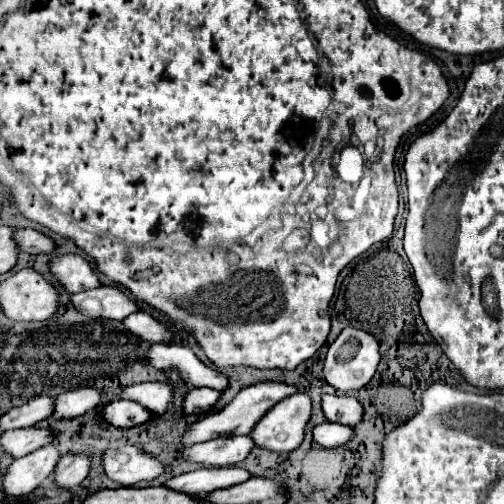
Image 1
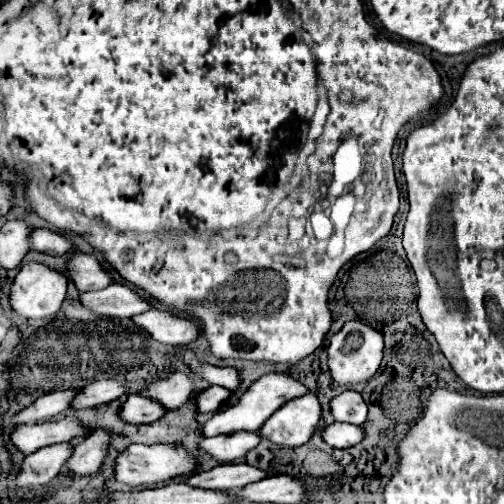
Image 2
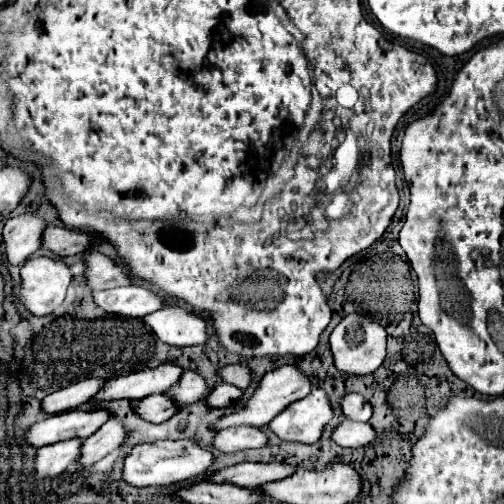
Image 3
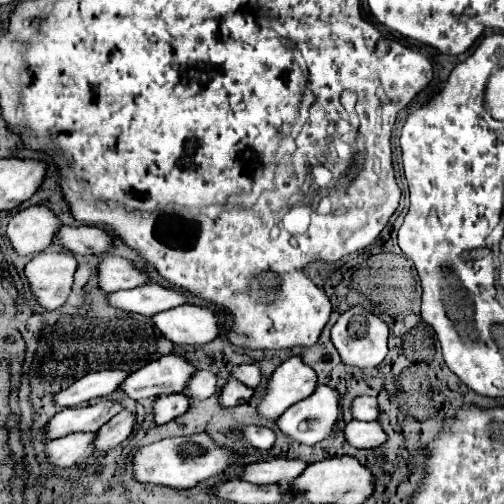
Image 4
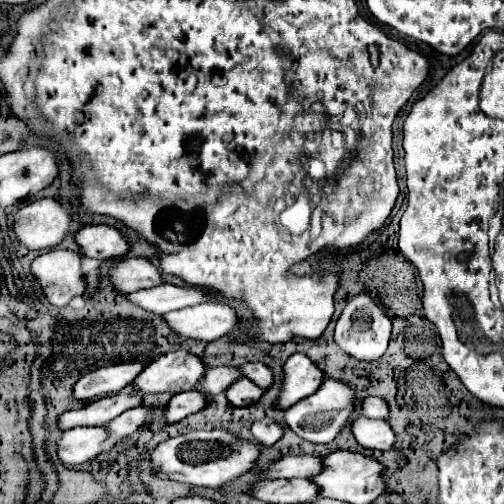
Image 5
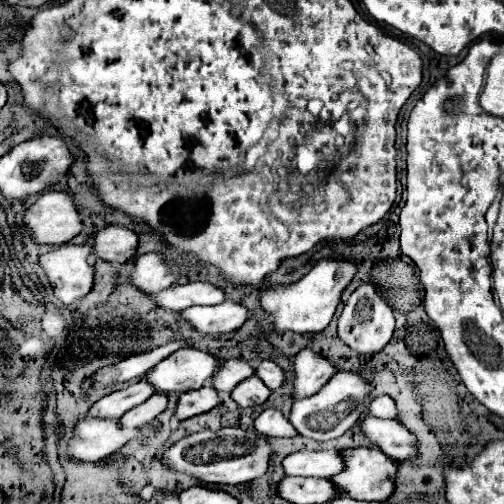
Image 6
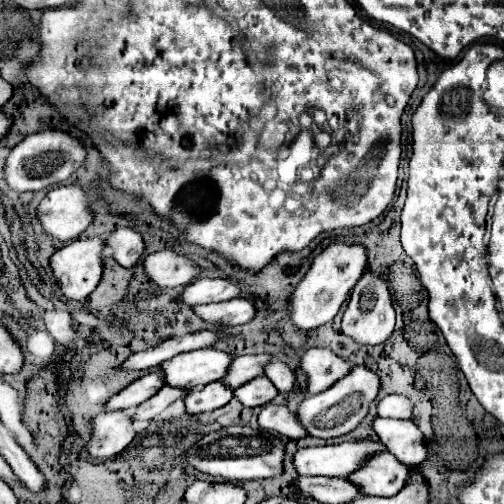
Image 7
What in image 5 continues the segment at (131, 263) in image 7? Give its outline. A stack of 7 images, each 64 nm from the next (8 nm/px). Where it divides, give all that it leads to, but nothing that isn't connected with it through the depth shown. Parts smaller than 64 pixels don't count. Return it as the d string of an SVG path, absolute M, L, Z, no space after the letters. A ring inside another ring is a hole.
M106 224L84 226L76 234L76 240L86 256L100 262L124 258L126 252L130 252L130 240L118 228Z

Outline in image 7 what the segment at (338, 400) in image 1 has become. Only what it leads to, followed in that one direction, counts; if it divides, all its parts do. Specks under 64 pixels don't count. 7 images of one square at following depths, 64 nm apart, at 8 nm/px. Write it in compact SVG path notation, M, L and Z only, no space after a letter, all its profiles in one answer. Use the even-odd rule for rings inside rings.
M392 394L380 400L378 404L380 418L400 418L400 420L414 420L414 404L408 396Z

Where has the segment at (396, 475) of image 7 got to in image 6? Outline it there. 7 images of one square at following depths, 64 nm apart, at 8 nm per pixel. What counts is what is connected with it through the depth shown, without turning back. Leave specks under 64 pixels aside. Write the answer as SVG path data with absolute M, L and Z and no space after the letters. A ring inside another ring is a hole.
M352 448L344 452L346 470L332 476L342 496L354 500L386 500L396 484L396 462L380 448Z

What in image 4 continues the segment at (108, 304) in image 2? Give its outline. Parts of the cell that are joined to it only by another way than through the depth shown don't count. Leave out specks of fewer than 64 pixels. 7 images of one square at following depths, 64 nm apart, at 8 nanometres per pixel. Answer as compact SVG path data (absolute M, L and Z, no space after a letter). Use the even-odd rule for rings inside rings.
M146 284L146 286L132 288L132 290L112 292L108 300L112 306L120 310L138 312L144 316L154 316L156 312L164 312L168 308L188 304L186 292L180 292L178 288L172 288L172 286L164 288L160 284Z

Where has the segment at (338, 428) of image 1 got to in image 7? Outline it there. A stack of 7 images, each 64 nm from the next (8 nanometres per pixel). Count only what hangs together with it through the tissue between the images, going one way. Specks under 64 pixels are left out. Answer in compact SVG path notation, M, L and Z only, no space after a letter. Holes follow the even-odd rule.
M376 418L374 432L382 444L392 452L400 462L420 466L428 458L428 446L420 428L412 420L388 420Z

